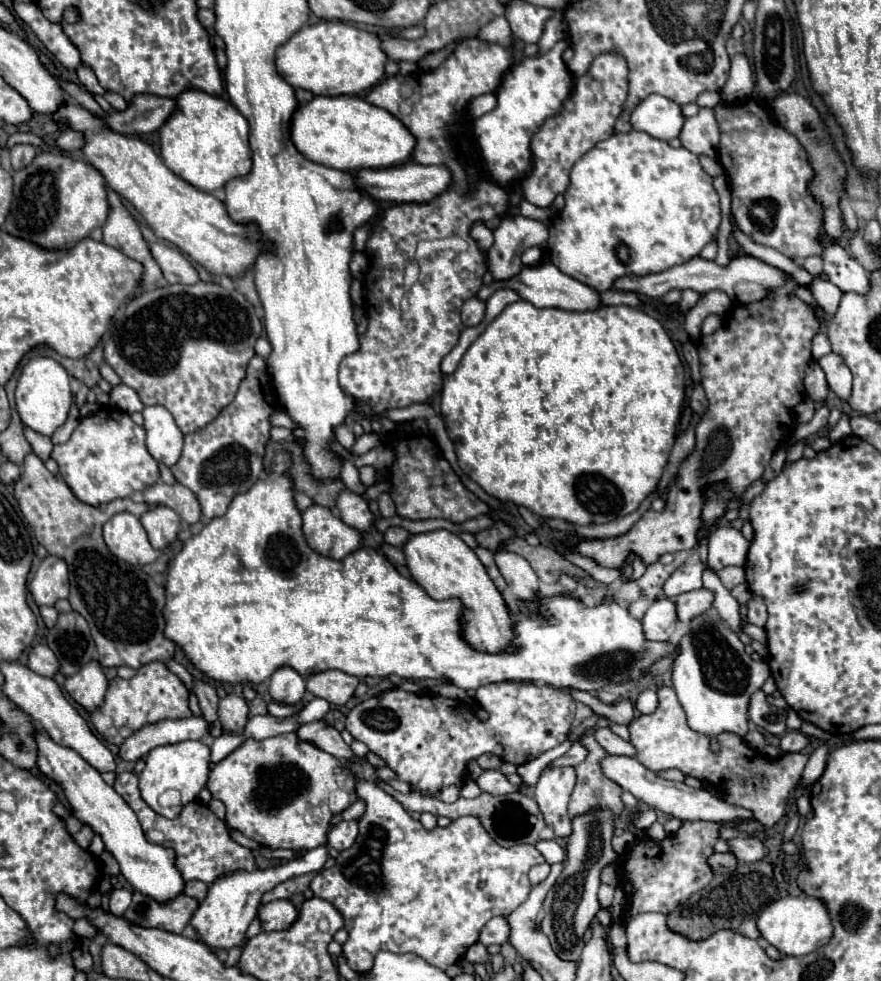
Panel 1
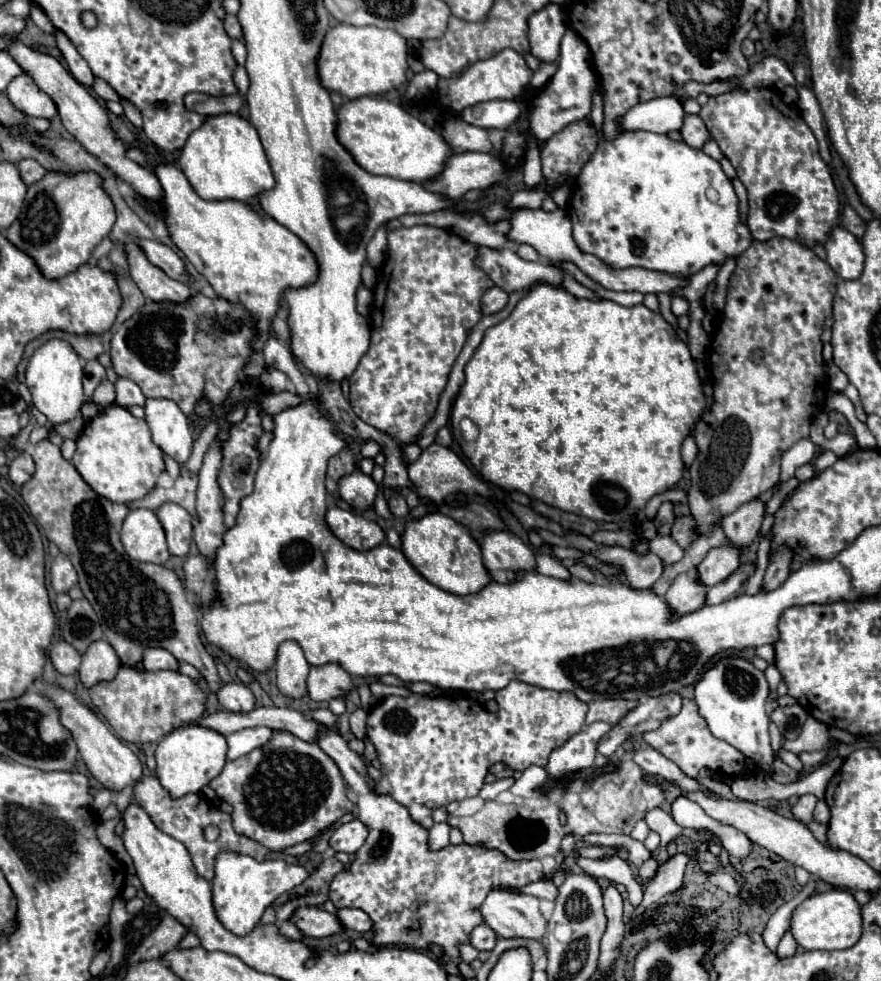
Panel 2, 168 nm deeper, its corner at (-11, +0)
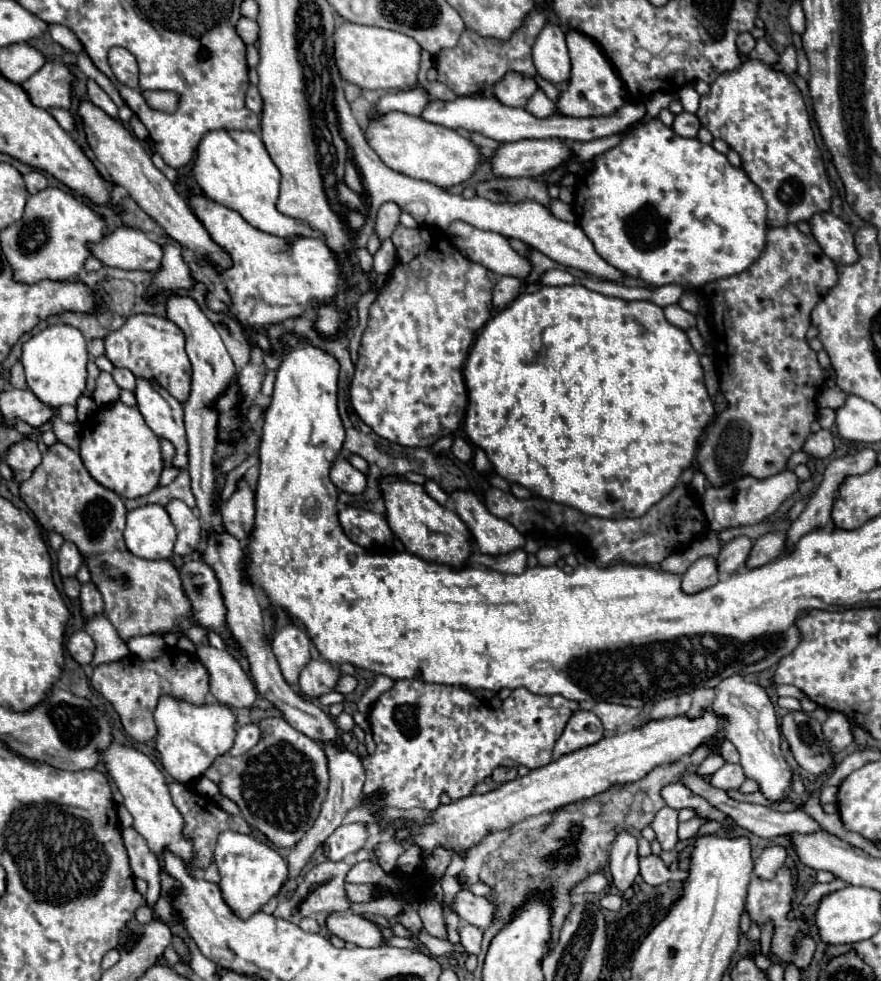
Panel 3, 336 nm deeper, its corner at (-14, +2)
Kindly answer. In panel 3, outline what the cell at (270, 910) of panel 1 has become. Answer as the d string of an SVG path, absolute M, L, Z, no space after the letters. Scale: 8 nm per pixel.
M351 911L331 913L325 925L327 925L329 935L337 935L343 941L351 941L359 947L381 947L383 945L383 935L379 933L379 929L371 921Z

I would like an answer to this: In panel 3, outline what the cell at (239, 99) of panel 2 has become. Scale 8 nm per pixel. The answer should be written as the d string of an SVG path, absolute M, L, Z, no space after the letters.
M249 85L249 89L247 89L247 95L245 95L245 107L247 109L251 109L253 113L261 113L261 95L259 95L259 91L257 91L257 87L255 85Z

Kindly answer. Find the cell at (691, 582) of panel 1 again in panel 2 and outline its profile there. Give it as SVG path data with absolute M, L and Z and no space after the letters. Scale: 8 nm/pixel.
M734 545L716 547L698 565L700 583L712 587L712 585L724 581L728 575L732 575L732 571L736 571L736 567L740 567L740 549Z

